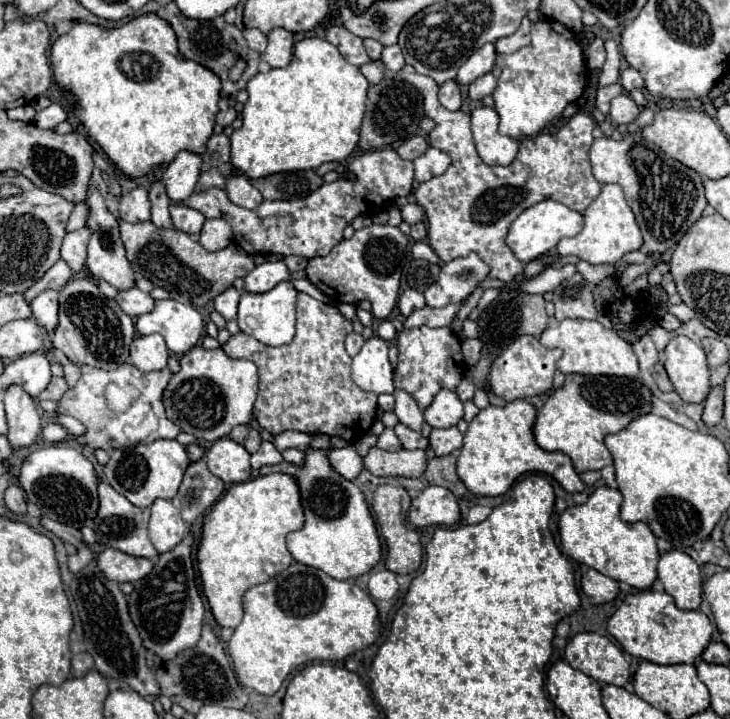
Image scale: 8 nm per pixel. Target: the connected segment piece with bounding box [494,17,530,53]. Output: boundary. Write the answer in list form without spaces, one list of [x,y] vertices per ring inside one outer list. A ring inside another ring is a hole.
[[[528,17],[522,19],[522,25],[518,27],[516,33],[498,39],[494,43],[494,47],[496,47],[496,53],[514,53],[514,51],[526,47],[526,43],[530,43],[530,21],[528,21]]]

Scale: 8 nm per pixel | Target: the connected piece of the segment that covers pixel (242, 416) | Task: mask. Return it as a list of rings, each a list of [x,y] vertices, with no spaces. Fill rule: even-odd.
[[[198,345],[180,359],[180,371],[172,375],[168,387],[164,389],[162,403],[164,403],[168,419],[176,423],[182,431],[192,433],[196,439],[202,439],[202,441],[216,441],[228,435],[236,425],[250,423],[256,393],[258,393],[258,371],[252,361],[230,359],[222,349],[208,351]]]

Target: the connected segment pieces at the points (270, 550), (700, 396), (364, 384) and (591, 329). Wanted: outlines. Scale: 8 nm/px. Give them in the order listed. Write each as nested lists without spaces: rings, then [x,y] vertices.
[[[272,473],[232,485],[204,517],[198,543],[198,571],[202,591],[220,627],[236,627],[242,621],[242,595],[266,579],[282,573],[292,555],[286,549],[286,535],[300,529],[302,505],[298,485],[290,475]]]
[[[676,335],[664,349],[666,373],[688,403],[702,403],[710,391],[710,371],[706,365],[706,353],[698,343],[686,335]]]
[[[380,337],[364,341],[352,363],[352,381],[370,393],[394,393],[392,367],[388,361],[388,343]]]
[[[564,319],[556,325],[550,325],[540,335],[540,343],[544,347],[562,349],[562,357],[558,359],[558,369],[564,375],[580,373],[580,375],[610,375],[610,377],[636,379],[640,373],[632,345],[626,339],[622,339],[616,329],[606,329],[600,321]]]

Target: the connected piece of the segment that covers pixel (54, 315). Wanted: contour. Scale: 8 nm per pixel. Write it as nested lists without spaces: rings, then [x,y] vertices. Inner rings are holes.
[[[44,291],[32,303],[34,319],[50,333],[58,325],[58,291]]]

